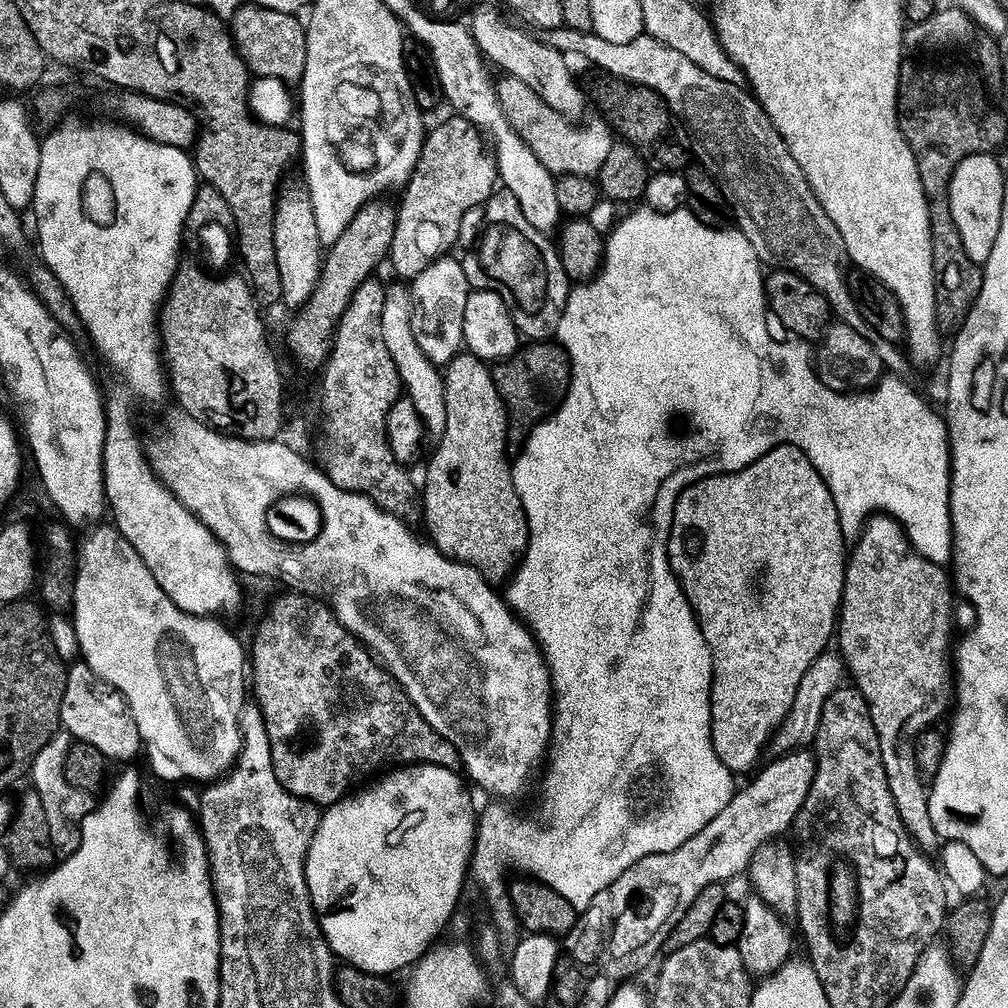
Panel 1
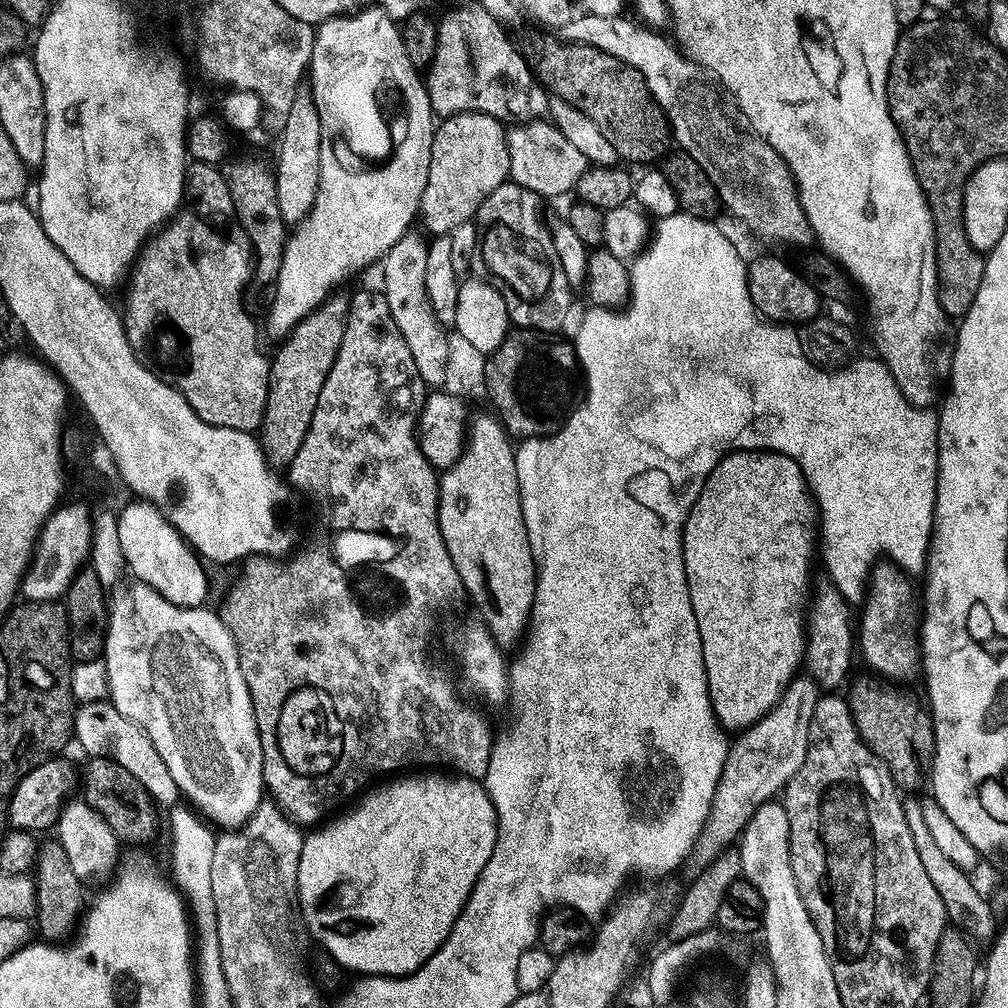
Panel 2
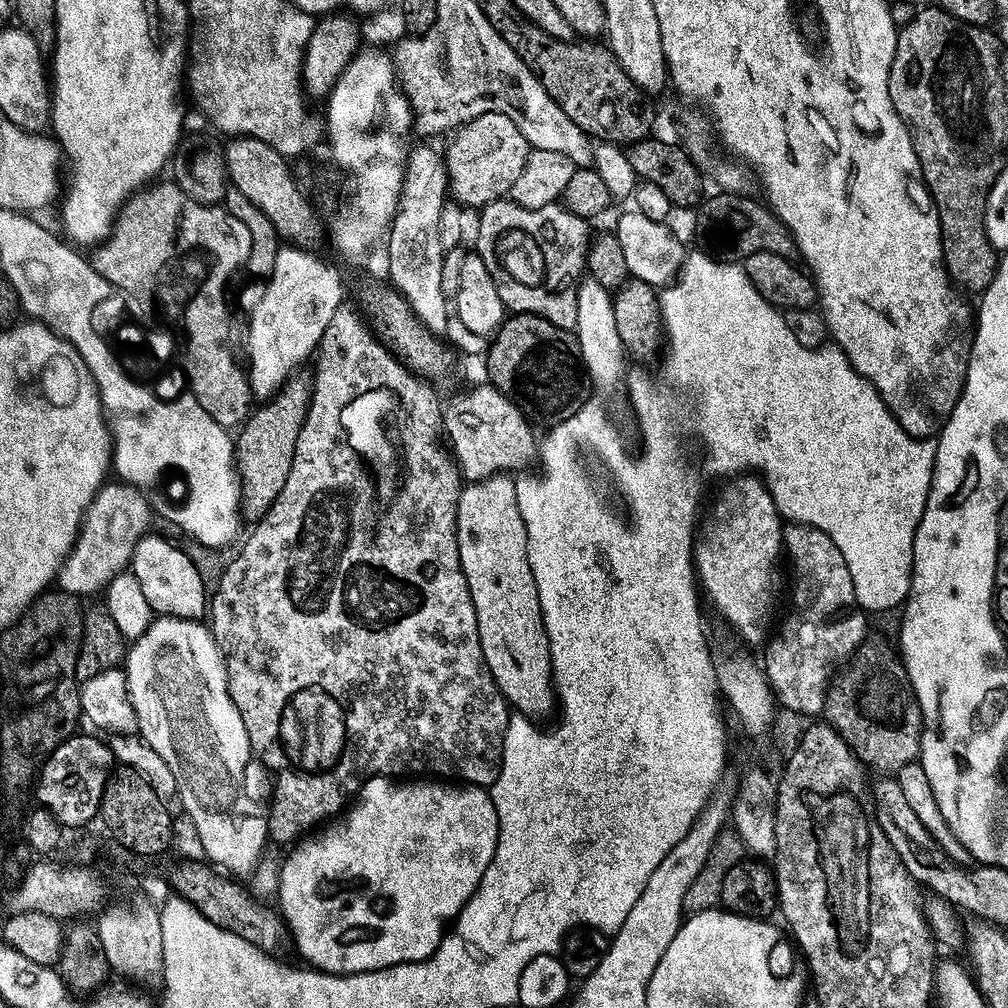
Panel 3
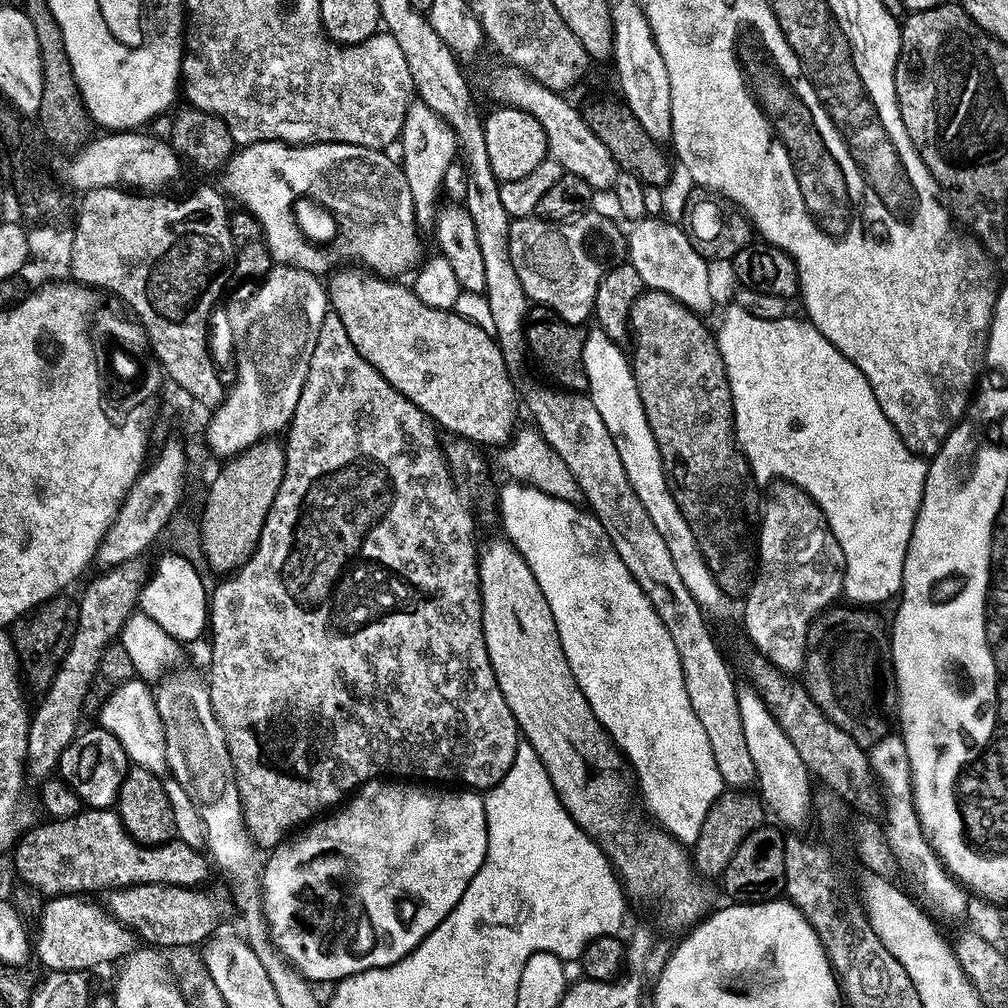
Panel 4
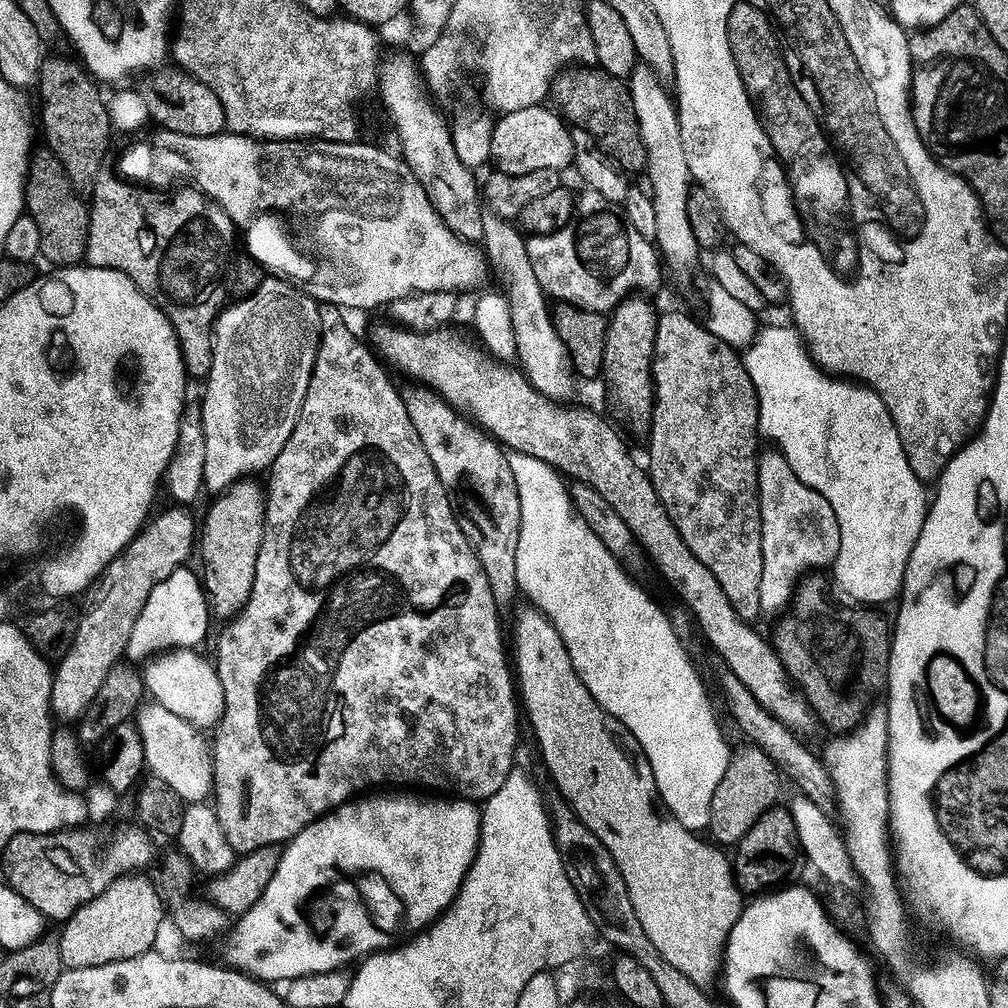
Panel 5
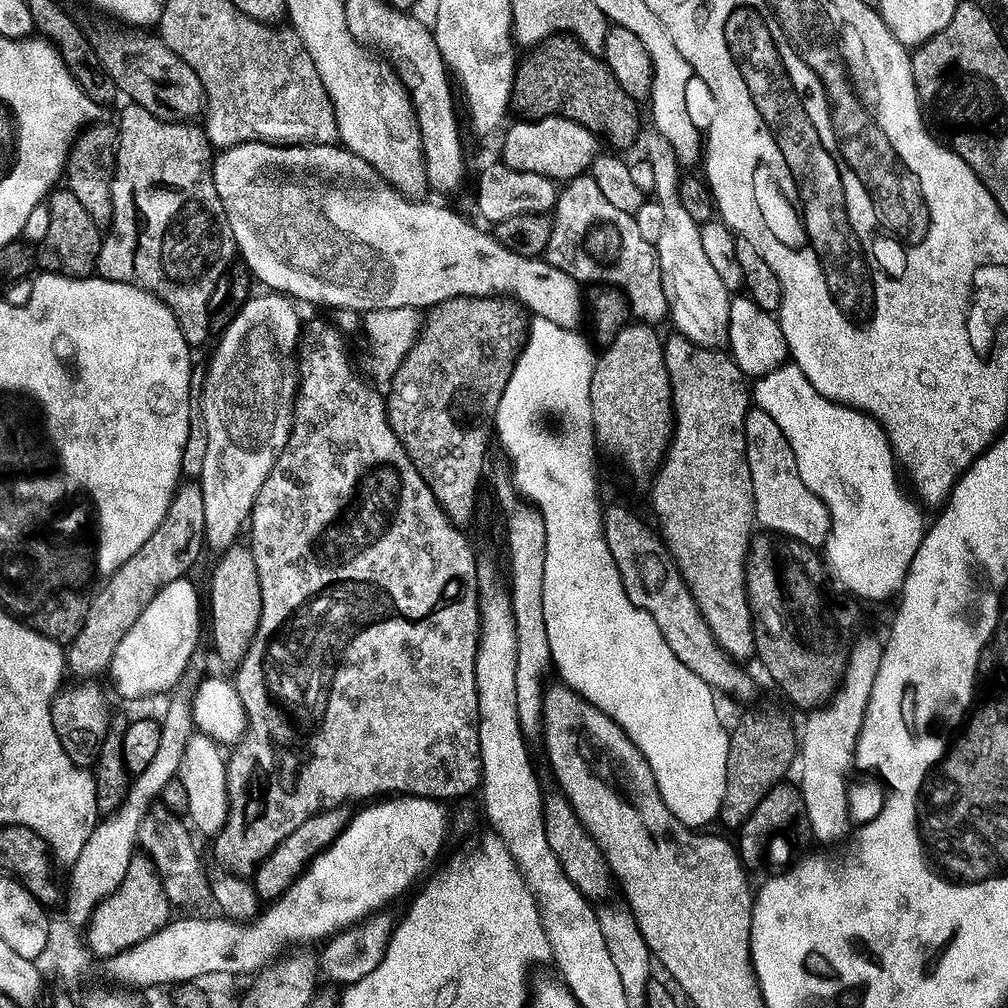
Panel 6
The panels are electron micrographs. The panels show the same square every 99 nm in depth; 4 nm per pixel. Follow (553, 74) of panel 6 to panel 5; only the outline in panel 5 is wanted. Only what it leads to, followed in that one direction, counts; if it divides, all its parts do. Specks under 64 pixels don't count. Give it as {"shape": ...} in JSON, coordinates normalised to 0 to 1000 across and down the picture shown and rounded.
{"shape":[[[594,65],[561,66],[548,80],[546,103],[568,128],[581,129],[581,133],[591,138],[591,144],[612,167],[623,173],[640,170],[641,145],[637,145],[627,94],[616,76],[606,75]]]}

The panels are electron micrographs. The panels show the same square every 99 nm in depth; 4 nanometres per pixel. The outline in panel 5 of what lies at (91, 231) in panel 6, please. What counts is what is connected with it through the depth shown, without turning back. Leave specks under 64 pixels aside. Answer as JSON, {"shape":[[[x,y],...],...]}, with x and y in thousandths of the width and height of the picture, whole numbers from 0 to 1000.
{"shape":[[[37,146],[29,160],[29,168],[31,171],[25,183],[25,207],[42,231],[39,253],[52,261],[53,265],[74,265],[83,258],[85,236],[88,234],[88,203],[79,196],[78,189],[70,183],[61,159],[52,153],[51,147]]]}

